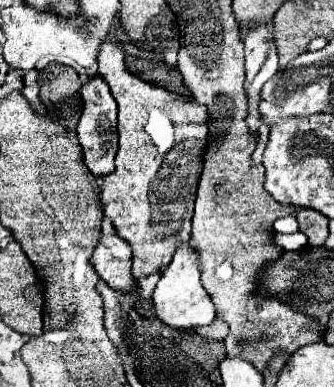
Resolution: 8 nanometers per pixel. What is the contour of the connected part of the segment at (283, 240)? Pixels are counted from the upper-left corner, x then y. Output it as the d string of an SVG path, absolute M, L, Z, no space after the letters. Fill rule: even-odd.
M296 232L296 234L276 234L274 242L278 246L282 246L284 250L300 250L302 246L308 244L308 238L302 232Z

